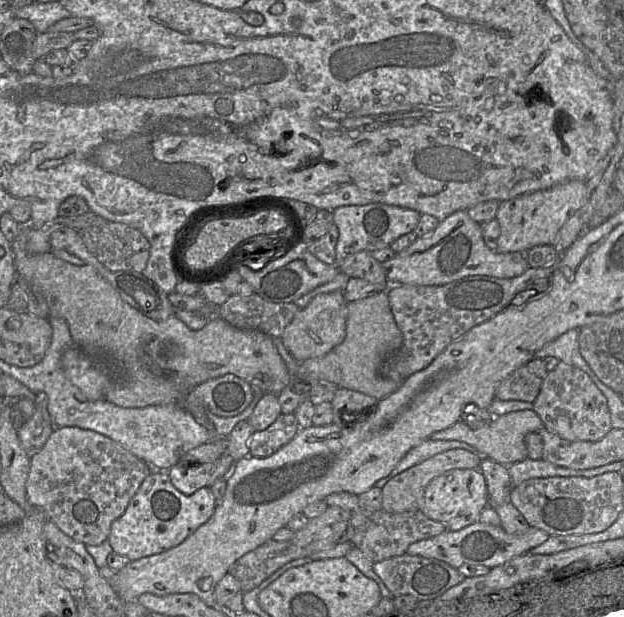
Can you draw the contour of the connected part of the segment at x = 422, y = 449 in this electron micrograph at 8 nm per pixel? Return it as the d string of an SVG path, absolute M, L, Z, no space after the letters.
M428 438L410 449L397 463L391 473L388 476L378 480L375 483L375 486L382 488L392 477L396 476L400 472L419 464L436 454L455 448L462 448L477 455L474 448L470 448L456 440L433 440Z

